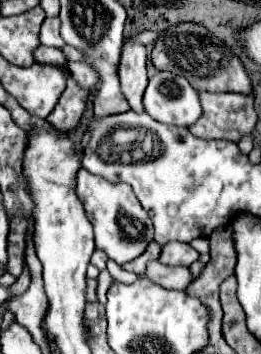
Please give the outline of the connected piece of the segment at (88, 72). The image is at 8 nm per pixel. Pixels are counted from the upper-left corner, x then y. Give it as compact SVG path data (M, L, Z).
M69 63L67 69L75 77L75 81L79 81L79 85L83 85L87 89L95 87L95 83L99 81L99 73L91 65L85 65L85 63Z

